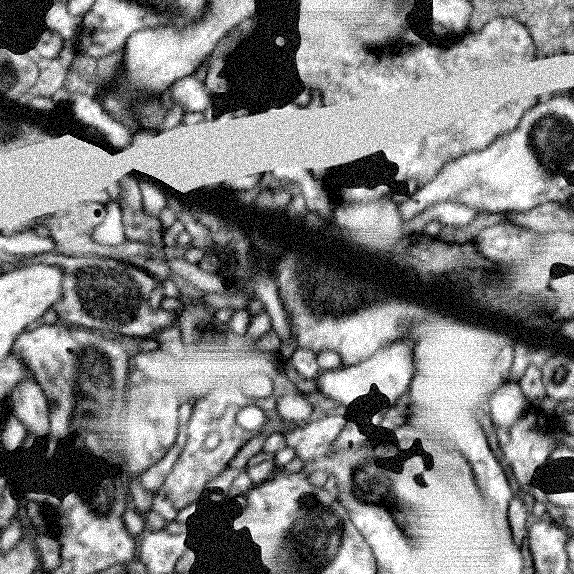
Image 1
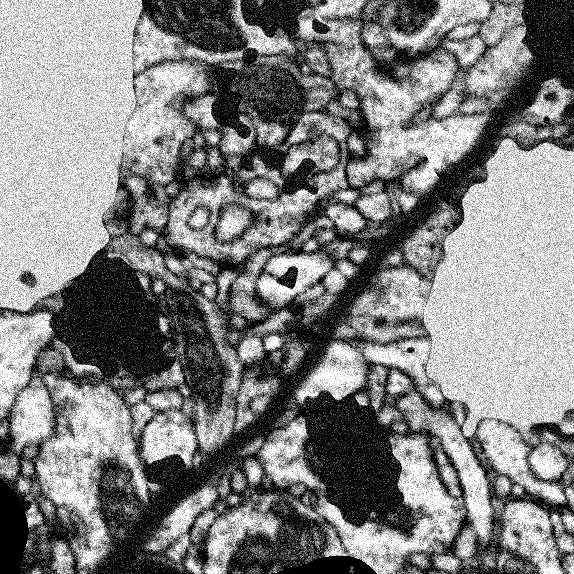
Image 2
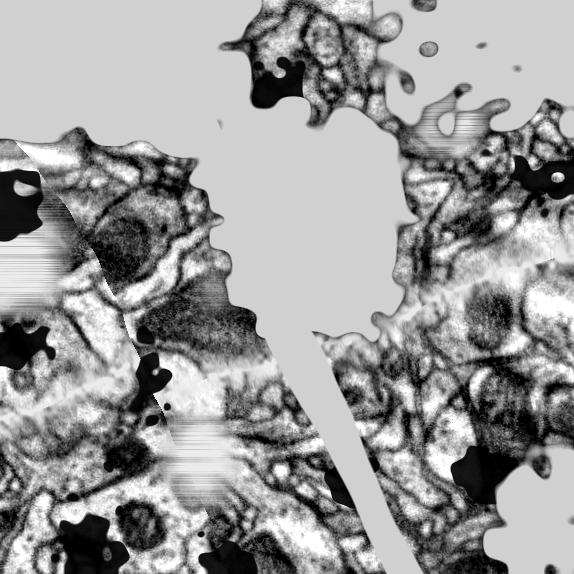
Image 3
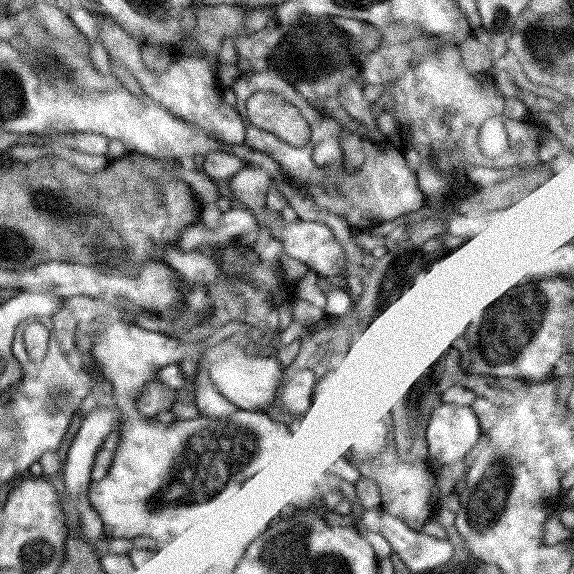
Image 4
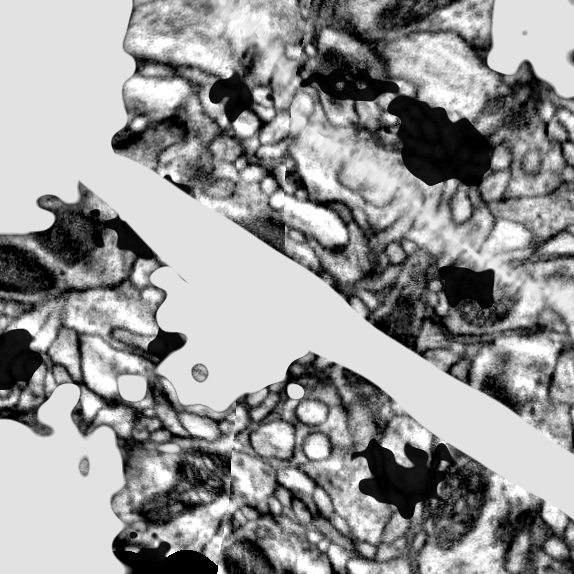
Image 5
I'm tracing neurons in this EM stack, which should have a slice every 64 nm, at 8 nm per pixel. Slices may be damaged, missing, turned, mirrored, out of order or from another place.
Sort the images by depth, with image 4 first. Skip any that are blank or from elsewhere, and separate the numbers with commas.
4, 2, 5, 1, 3

